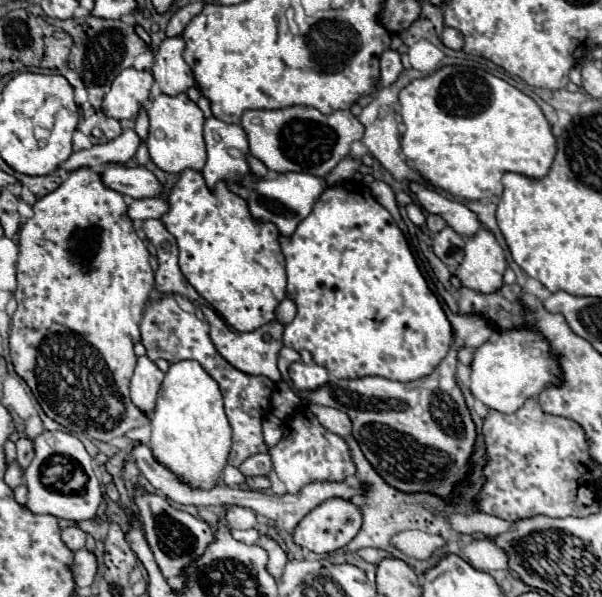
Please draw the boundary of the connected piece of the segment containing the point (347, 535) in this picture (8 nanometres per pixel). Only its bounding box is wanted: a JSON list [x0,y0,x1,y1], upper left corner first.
[292,498,362,554]

